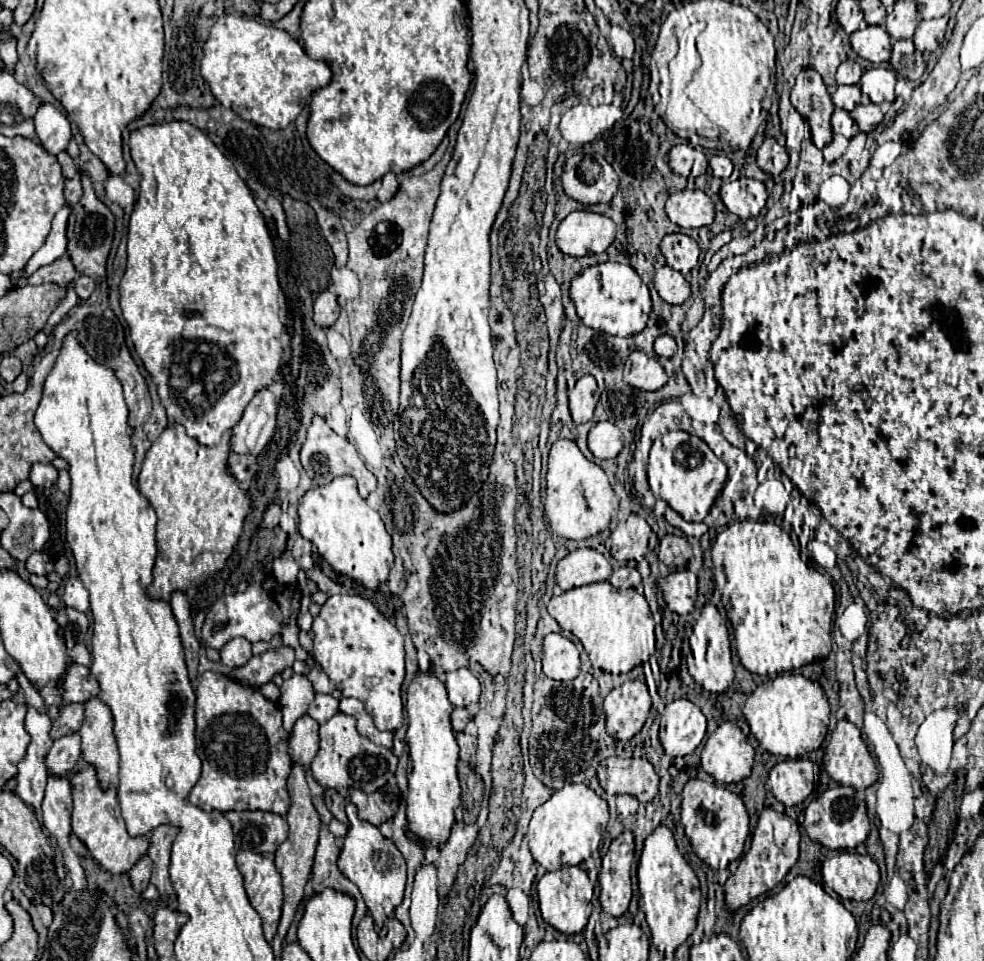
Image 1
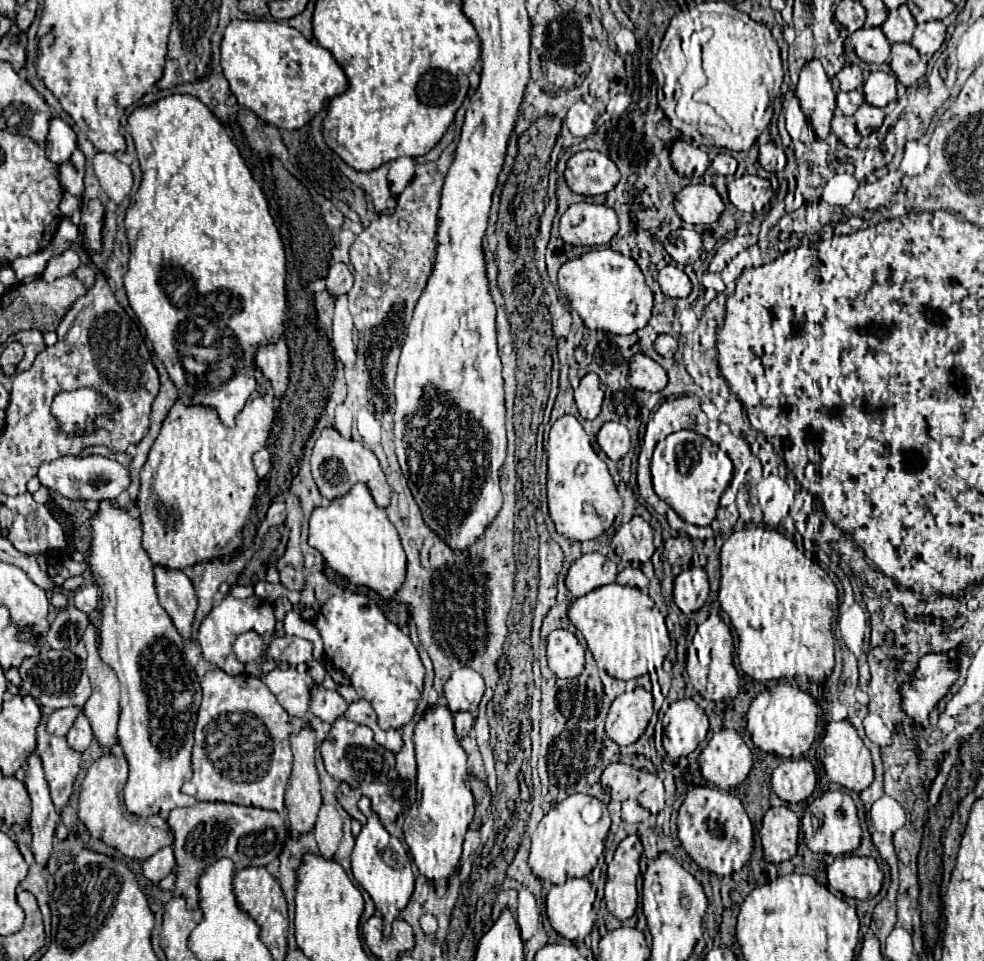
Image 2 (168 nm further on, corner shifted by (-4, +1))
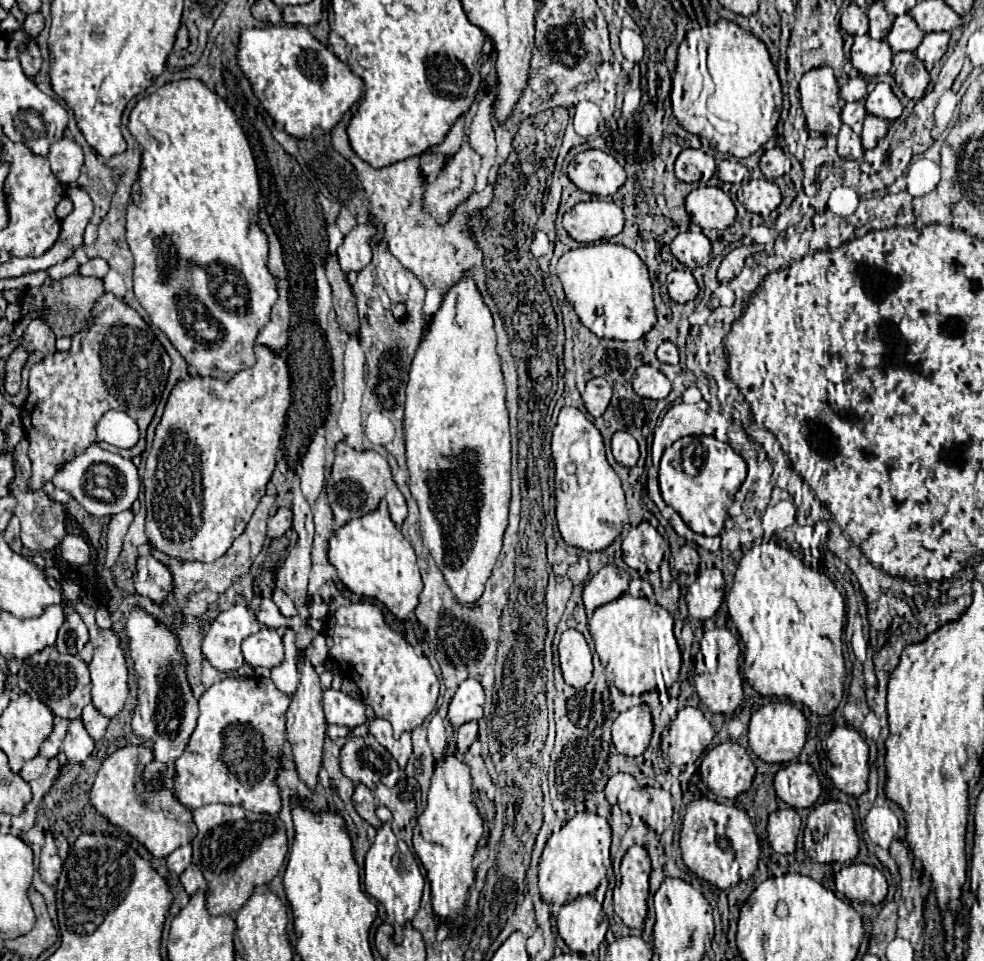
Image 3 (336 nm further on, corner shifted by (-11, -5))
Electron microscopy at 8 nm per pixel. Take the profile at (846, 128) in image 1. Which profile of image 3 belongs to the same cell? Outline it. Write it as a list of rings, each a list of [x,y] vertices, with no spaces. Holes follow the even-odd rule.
[[[842,124],[840,134],[838,134],[838,154],[844,158],[852,158],[852,160],[862,160],[862,156],[864,156],[860,136],[856,132],[852,132],[852,128],[846,124]]]

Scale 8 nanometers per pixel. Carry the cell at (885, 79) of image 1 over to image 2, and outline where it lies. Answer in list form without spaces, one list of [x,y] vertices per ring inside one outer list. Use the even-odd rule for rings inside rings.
[[[871,72],[869,78],[865,80],[865,86],[863,86],[865,102],[871,104],[871,106],[885,108],[889,102],[895,102],[897,100],[895,84],[897,84],[897,80],[895,80],[893,74]]]

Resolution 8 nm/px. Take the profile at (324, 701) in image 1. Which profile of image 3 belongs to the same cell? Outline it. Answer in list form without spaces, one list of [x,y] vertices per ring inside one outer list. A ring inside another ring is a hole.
[[[332,688],[324,690],[322,708],[324,708],[328,724],[356,728],[356,726],[366,722],[364,702],[356,700],[356,698],[350,698],[350,696],[342,694],[342,692],[336,692]]]

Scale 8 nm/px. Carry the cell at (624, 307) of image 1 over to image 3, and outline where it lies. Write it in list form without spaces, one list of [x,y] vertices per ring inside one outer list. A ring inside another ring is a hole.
[[[610,242],[580,246],[560,258],[556,272],[580,322],[596,336],[633,342],[654,328],[656,310],[652,282],[646,264],[630,248]]]

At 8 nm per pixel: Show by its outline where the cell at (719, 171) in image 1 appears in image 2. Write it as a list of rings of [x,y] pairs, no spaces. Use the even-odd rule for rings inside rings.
[[[720,152],[712,161],[712,169],[718,175],[734,175],[738,167],[735,158],[729,152]]]

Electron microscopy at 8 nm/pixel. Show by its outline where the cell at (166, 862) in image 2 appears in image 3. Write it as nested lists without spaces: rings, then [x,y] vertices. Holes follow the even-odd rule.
[[[186,844],[186,846],[180,846],[178,850],[174,850],[168,858],[166,858],[166,868],[170,872],[176,872],[176,874],[182,874],[186,870],[186,866],[190,864],[192,860],[192,846]]]

